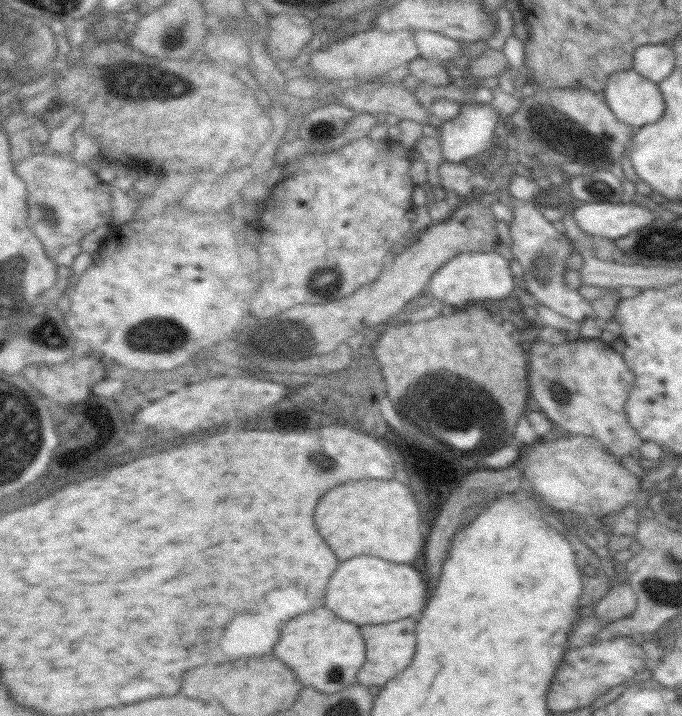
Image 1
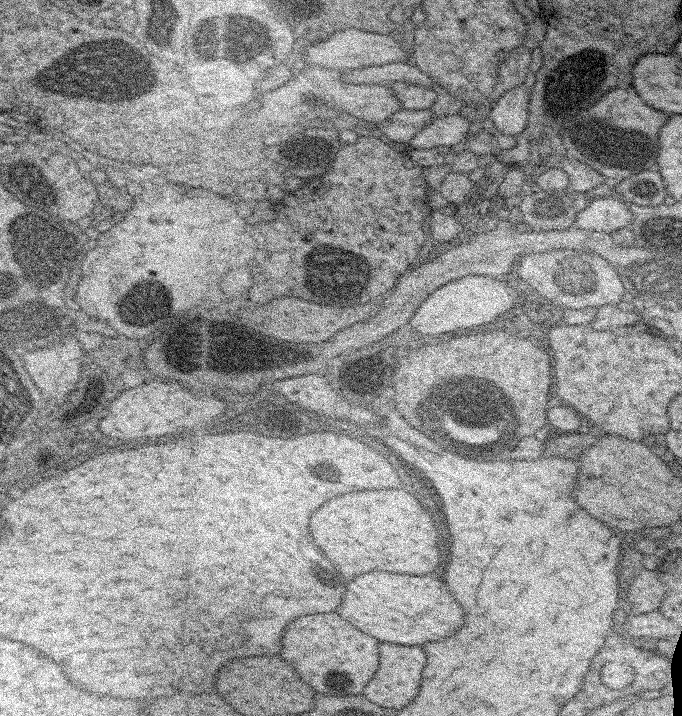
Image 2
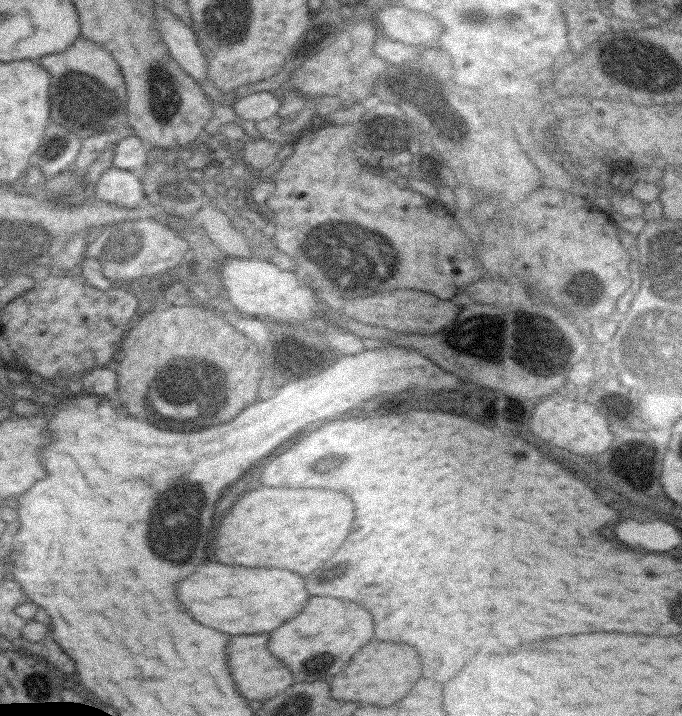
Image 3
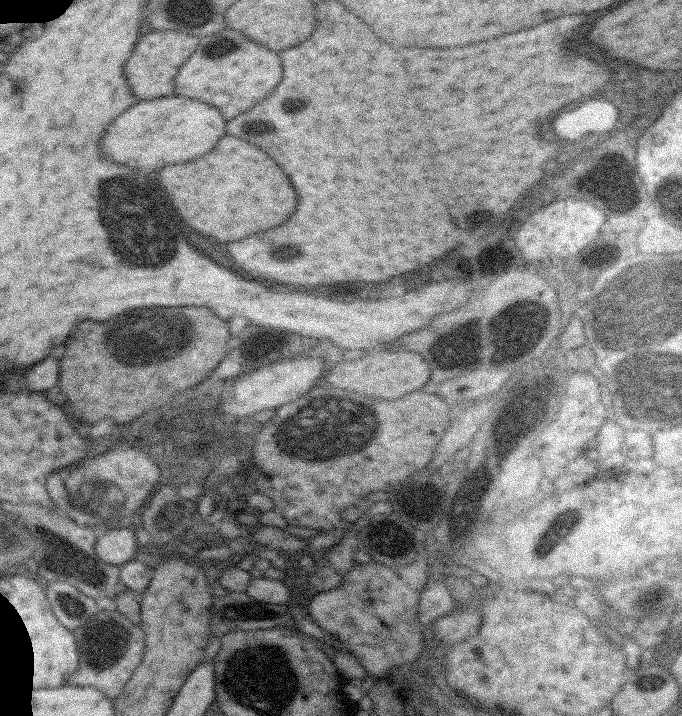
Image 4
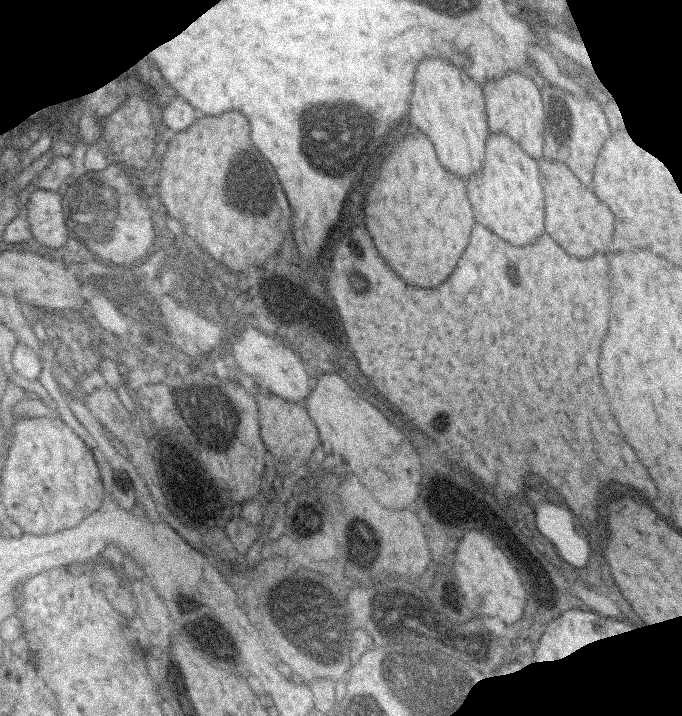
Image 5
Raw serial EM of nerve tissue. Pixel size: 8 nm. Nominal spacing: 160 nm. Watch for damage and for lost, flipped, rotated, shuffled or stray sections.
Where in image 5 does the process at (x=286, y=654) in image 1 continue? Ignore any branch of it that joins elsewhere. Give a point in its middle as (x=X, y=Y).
(x=508, y=190)

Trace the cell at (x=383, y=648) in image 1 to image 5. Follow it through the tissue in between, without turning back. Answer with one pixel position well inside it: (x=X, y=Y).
(x=516, y=102)

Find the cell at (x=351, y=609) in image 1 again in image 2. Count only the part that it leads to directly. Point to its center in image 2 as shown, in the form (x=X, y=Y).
(x=411, y=611)

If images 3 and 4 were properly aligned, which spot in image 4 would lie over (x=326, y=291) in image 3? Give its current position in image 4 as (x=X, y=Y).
(x=308, y=397)

